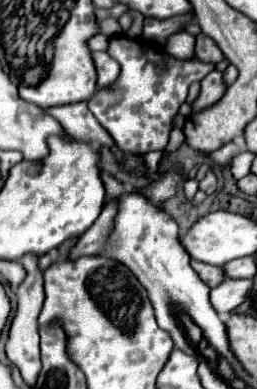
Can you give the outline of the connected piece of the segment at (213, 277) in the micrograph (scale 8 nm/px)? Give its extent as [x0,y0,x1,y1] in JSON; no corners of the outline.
[190,260,224,288]

